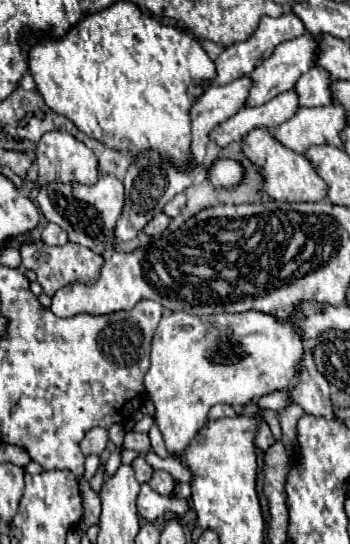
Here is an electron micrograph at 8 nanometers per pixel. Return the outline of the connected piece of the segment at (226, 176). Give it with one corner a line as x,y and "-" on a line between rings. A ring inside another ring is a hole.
220,158
220,160
214,160
210,166
206,166
208,174
210,174
210,184
214,188
234,188
242,182
242,176
244,176
244,168
240,162
236,160
230,160
230,158

